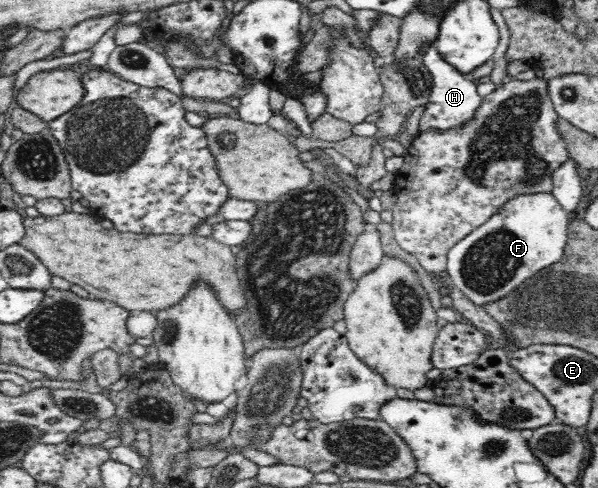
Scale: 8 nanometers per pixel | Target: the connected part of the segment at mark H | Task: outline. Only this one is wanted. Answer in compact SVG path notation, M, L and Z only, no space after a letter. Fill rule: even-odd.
M428 41L419 48L424 66L430 71L432 77L432 88L426 110L419 122L419 131L426 129L446 130L463 123L472 116L473 110L481 101L480 95L476 93L477 82L466 77L458 68L453 67L444 56L440 55L438 47L434 41Z

